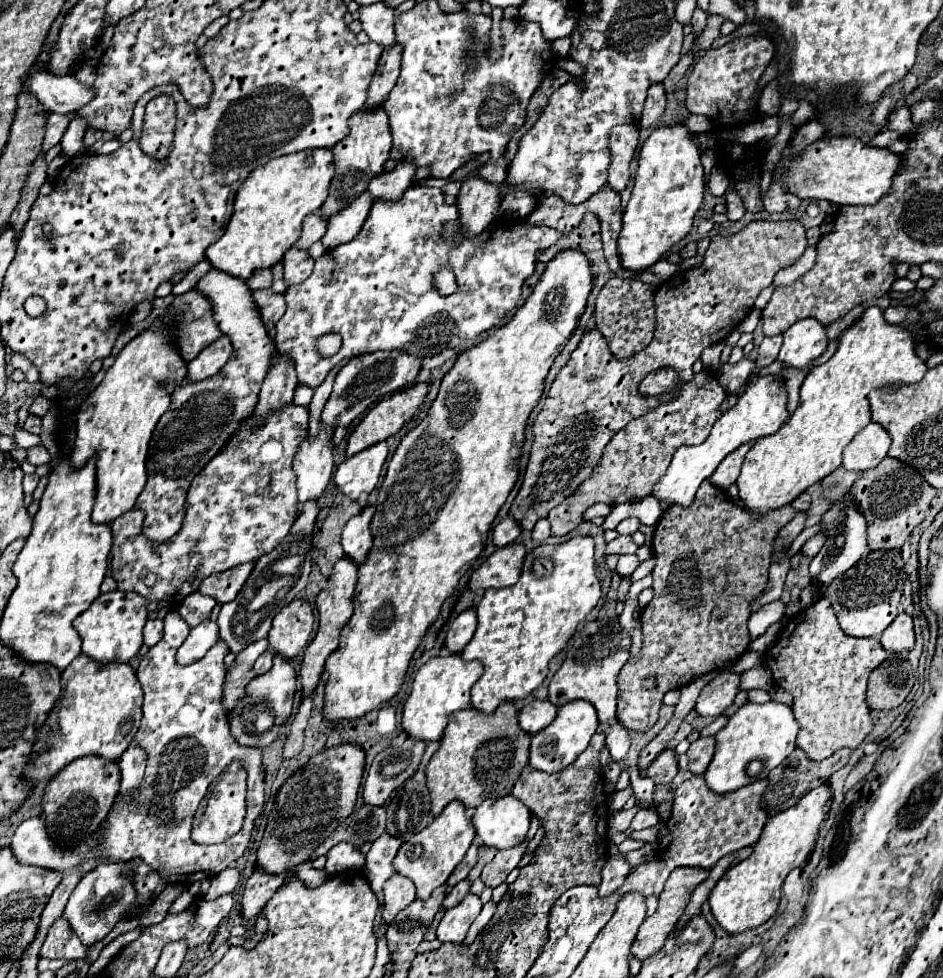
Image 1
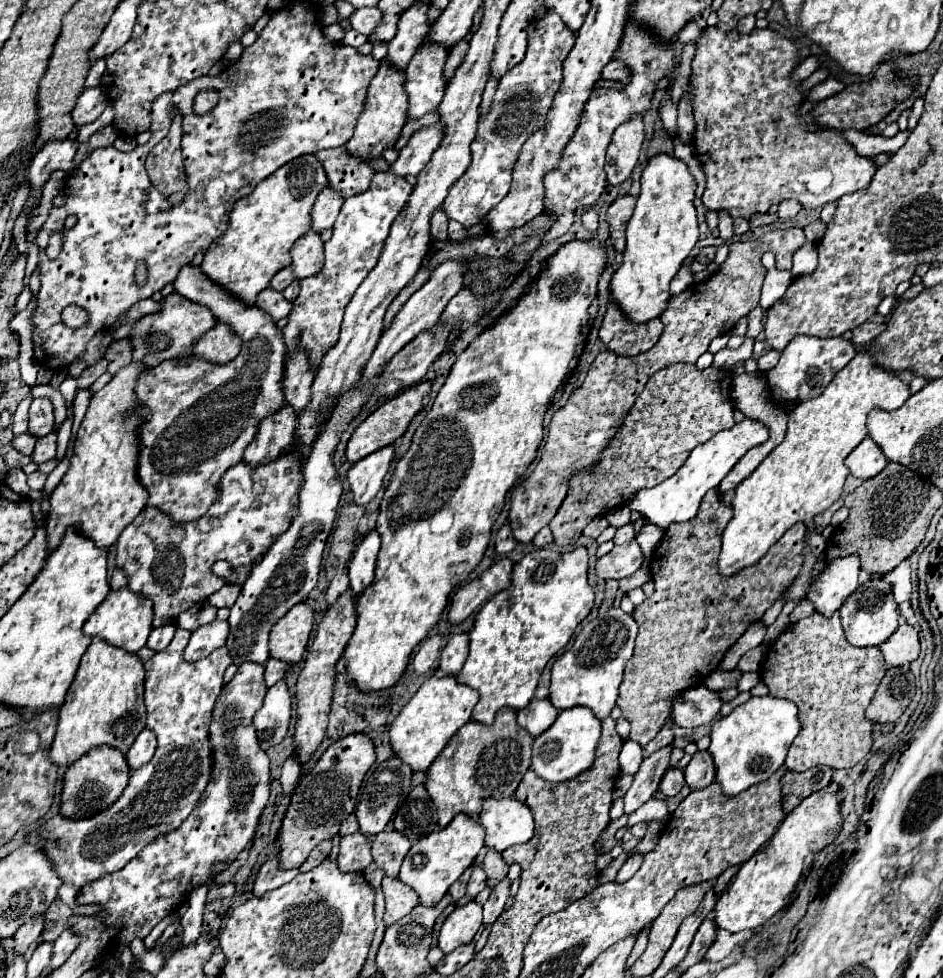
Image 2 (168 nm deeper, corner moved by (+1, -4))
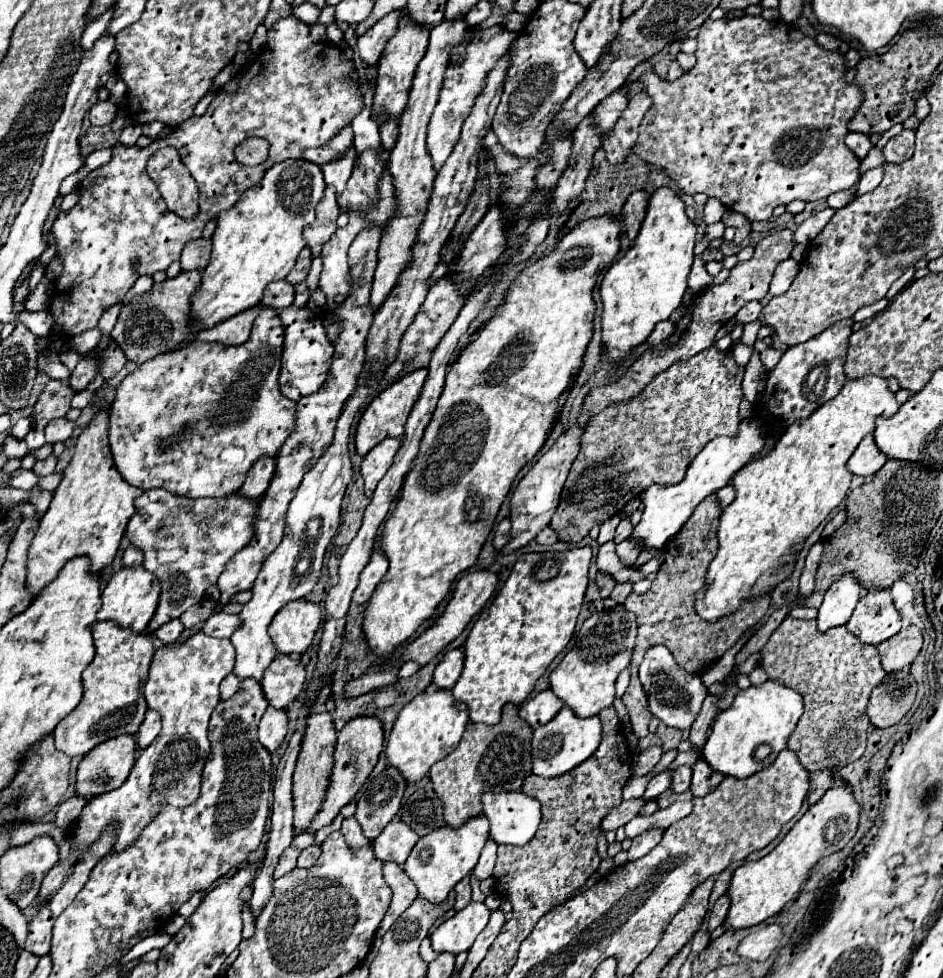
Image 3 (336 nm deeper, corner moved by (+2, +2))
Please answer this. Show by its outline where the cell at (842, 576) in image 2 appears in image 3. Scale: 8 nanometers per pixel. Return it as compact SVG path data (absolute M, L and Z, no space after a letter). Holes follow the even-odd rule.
M843 575L835 581L825 593L823 605L819 607L817 627L819 631L829 631L831 627L845 625L855 611L855 603L859 601L861 587L851 575Z

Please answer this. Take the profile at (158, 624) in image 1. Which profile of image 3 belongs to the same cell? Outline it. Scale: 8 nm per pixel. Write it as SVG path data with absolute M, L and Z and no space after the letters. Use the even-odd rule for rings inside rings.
M175 619L175 621L171 621L171 623L163 625L163 627L159 627L159 629L155 631L155 637L161 639L161 641L167 645L167 643L173 643L173 641L181 635L183 629L185 629L183 623L181 623L179 619Z

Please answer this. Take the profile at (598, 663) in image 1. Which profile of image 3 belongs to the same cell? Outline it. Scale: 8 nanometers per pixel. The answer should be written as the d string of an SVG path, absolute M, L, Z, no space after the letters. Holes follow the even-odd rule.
M615 605L609 611L593 613L577 633L573 649L563 657L559 667L551 673L551 691L569 705L579 717L599 715L601 709L611 707L615 699L617 675L629 665L637 637L637 619L631 611Z

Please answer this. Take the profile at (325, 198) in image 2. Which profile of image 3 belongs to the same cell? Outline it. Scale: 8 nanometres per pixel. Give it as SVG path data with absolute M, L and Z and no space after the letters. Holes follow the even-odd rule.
M343 155L343 159L335 159L335 163L325 163L321 165L321 171L325 175L325 183L337 189L337 195L343 193L347 179L351 175L355 163L355 155Z

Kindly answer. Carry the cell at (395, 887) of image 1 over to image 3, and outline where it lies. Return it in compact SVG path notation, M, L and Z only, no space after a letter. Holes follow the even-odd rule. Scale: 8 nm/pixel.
M387 861L383 865L383 877L385 877L387 885L393 889L393 899L383 917L383 923L379 923L377 937L383 937L383 933L393 925L393 921L417 899L415 883L403 873L403 869L395 861Z

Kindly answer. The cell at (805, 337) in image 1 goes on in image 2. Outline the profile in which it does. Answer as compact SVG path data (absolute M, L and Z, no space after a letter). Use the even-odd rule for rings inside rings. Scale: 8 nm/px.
M808 335L794 337L782 351L778 365L766 375L772 399L776 403L798 403L802 399L820 395L824 387L832 381L832 377L854 357L854 353L856 353L854 343L842 337L832 339L814 339Z

